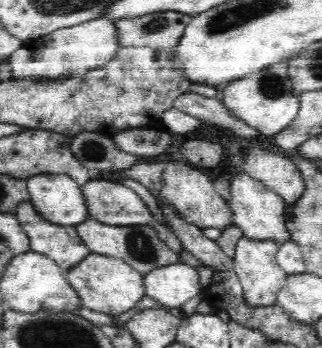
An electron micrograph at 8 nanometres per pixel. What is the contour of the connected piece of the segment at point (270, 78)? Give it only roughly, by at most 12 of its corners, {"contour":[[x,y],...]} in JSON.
{"contour":[[288,62],[222,86],[223,106],[258,129],[298,115]]}

